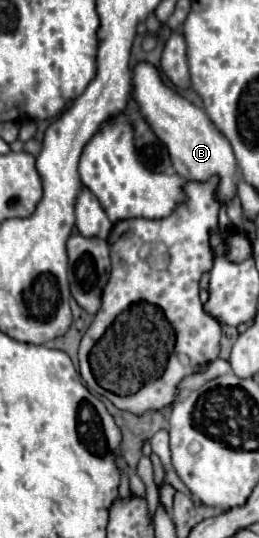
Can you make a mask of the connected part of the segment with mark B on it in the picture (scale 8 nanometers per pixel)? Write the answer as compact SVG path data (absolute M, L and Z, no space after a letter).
M139 63L135 67L133 95L151 129L169 149L175 171L185 181L209 181L211 177L217 175L219 185L215 189L215 199L221 205L229 205L237 197L237 185L235 185L237 161L233 159L233 149L229 147L225 135L221 135L221 131L217 131L217 127L209 123L209 115L205 115L201 107L195 107L177 91L173 91L173 87L163 83L159 71L149 63Z

